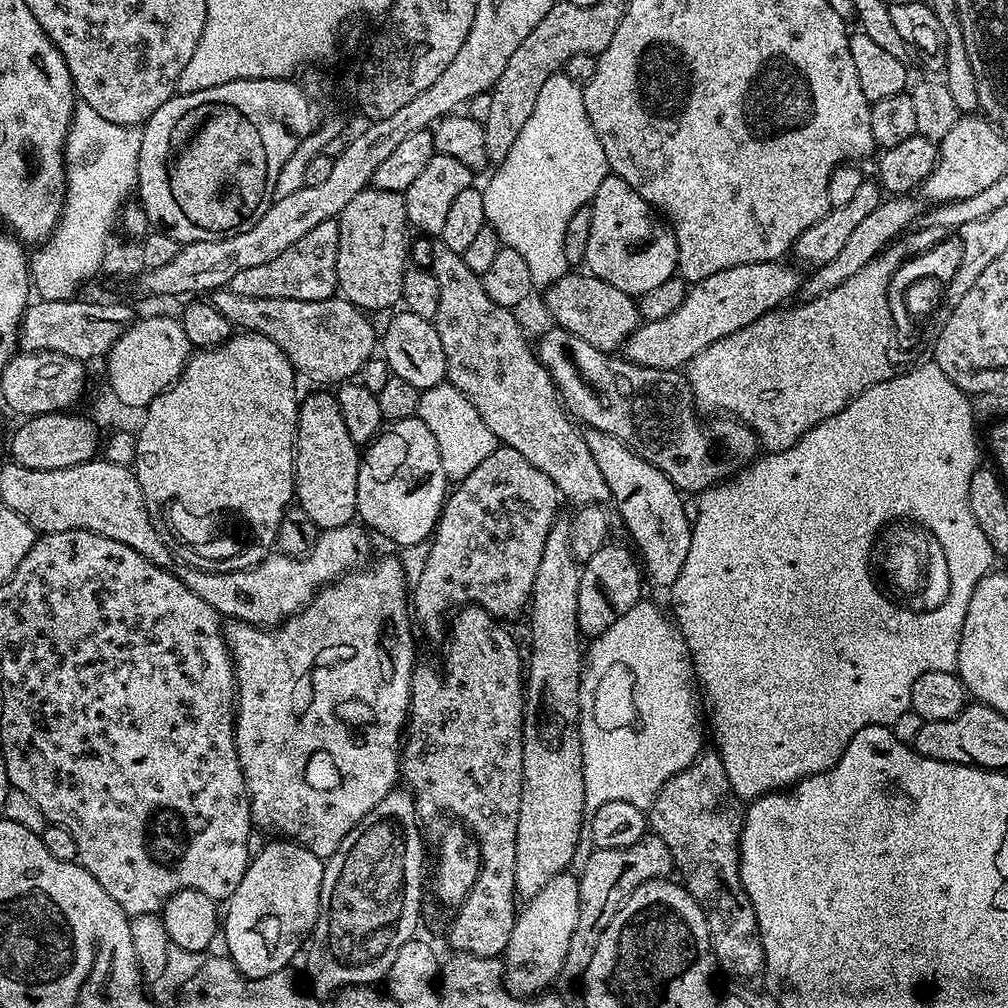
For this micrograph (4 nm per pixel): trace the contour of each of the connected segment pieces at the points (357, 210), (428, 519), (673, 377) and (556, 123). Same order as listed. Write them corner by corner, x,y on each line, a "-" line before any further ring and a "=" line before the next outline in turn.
374,187
362,189
342,209
338,217
340,233
338,234
338,258
336,259
336,283
343,299
354,307
363,308
365,313
380,312
383,308
395,309
401,303
402,278
406,261
404,261
404,228
408,224
408,215
404,209
404,198
399,192
378,190
=
416,416
394,420
367,445
366,451
360,457
356,516
373,533
376,531
378,535
385,536
404,548
412,548
420,543
423,545
436,531
436,522
440,518
441,510
444,509
449,488
450,481
442,470
442,458
438,458
438,442
434,442
434,434
430,434
430,430
426,430
424,423
=
549,328
540,348
538,344
538,359
552,376
563,407
581,425
618,438
642,459
658,466
681,493
704,492
757,459
758,441
749,425
735,418
716,418
720,420
713,424
696,420
698,408
683,371
640,368
590,346
564,328
=
563,74
546,78
546,86
542,86
538,102
534,102
534,114
530,114
526,126
522,126
518,142
510,146
510,154
506,154
506,158
499,161
495,168
496,173
489,178
488,185
483,185
482,188
486,221
500,236
503,247
513,248
518,250
518,254
522,254
522,259
530,270
533,285
540,290
549,288
570,271
564,249
566,222
570,222
574,210
591,202
598,186
602,186
602,182
610,174
602,142
598,142
598,134
594,134
594,126
590,126
588,121
583,87

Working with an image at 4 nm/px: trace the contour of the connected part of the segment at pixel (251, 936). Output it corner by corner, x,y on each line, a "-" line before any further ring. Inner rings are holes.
280,838
268,844
249,861
246,874
238,889
226,902
222,918
222,934
226,938
228,957
248,979
262,979
285,969
305,942
311,937
320,912
321,882
324,877
323,859
300,844

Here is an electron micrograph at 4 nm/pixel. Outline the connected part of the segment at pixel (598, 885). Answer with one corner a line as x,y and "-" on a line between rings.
646,834
634,846
622,846
618,850
592,848
588,857
582,861
581,872
578,872
578,926
574,926
574,935
570,937
570,947
566,950
566,962
562,962
558,980
562,985
572,988
583,981
586,970
590,966
590,958
594,958
594,950
614,914
642,886
642,882
662,880
671,877
674,872
670,846
662,842
655,834

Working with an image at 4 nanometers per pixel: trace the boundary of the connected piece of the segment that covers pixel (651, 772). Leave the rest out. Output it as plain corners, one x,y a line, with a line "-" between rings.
641,598
634,606
630,606
630,610
626,610
626,614
622,614
618,618
618,622
614,622
614,626
610,626
610,630
606,630
601,636
595,637
591,641
592,644
586,648
586,676
592,680
596,680
596,685
592,688
592,697
587,697
586,712
592,715
592,720
588,718
580,721
580,741
582,742
582,774
584,775
584,807
591,810
598,806
604,806
606,802
630,802
630,806
638,806
645,810
651,809
654,798
658,794
658,790
662,790
662,786
674,774
678,774
682,770
686,770
686,766
690,766
690,762
694,762
694,758
699,756
702,751
700,745
700,720
702,724
702,716
696,713
696,704
698,708
698,696
694,691
694,669
692,666
692,655
688,652
688,647
684,641
684,636
680,633
680,629
676,627
671,619
664,617
664,612
656,604
651,604
648,598

